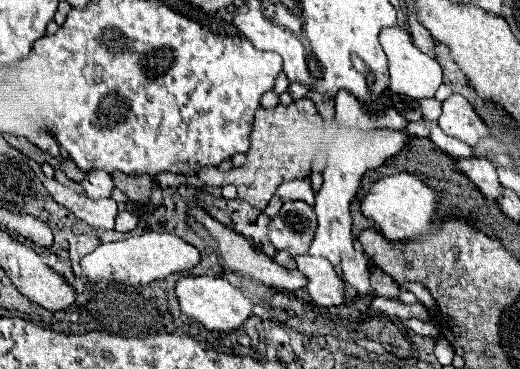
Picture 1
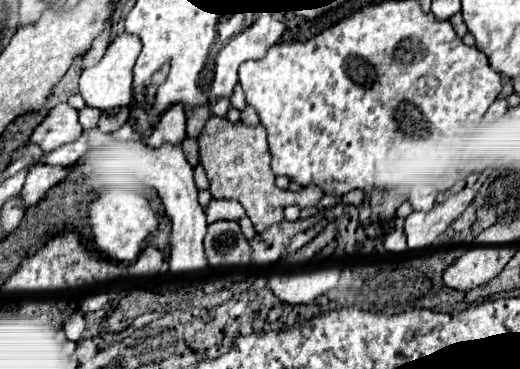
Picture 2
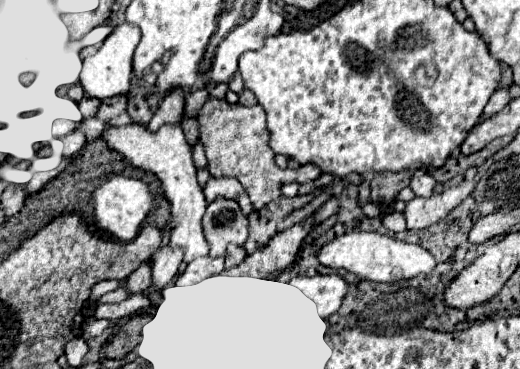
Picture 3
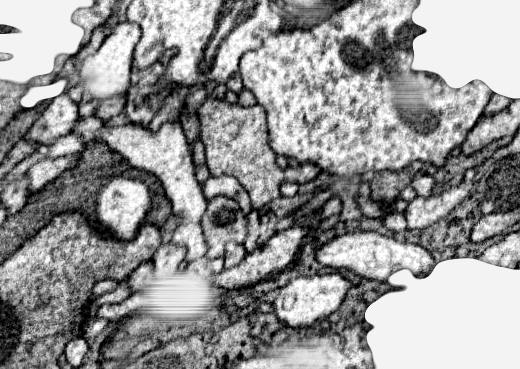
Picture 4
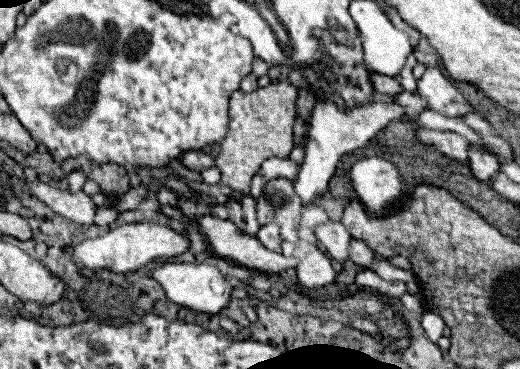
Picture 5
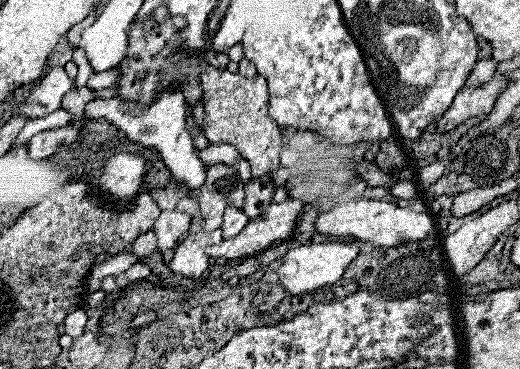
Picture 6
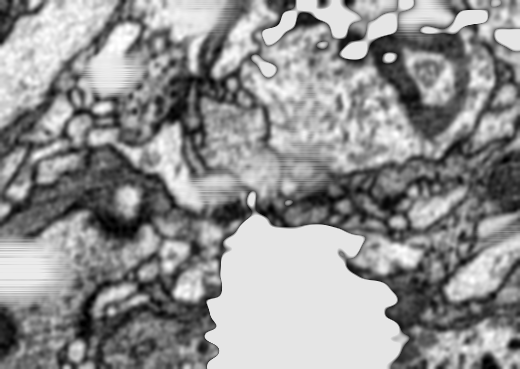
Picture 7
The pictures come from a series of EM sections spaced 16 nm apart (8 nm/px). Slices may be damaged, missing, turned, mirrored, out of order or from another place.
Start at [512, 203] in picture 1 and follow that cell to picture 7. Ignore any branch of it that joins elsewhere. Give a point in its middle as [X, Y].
[19, 191]

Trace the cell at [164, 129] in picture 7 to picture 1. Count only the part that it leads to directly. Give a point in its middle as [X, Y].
[352, 153]

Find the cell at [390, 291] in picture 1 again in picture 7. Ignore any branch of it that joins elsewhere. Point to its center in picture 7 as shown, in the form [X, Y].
[149, 271]

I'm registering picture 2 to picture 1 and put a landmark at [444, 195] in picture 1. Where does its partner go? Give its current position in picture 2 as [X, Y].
[76, 207]

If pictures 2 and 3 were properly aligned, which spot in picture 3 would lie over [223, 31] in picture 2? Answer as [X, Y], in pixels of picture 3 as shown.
[223, 24]

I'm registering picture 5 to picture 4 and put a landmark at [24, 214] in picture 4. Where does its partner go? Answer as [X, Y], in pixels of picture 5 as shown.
[476, 186]

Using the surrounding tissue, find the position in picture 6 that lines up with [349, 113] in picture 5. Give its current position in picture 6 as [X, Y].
[146, 106]

